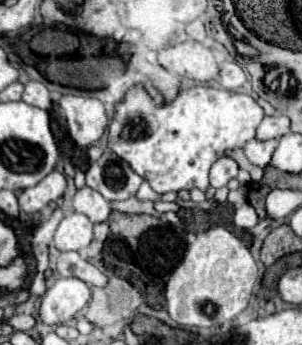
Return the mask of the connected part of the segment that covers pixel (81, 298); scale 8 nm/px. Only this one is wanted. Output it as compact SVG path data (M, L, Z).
M57 278L41 296L39 320L49 326L65 324L85 308L91 290L79 278Z

